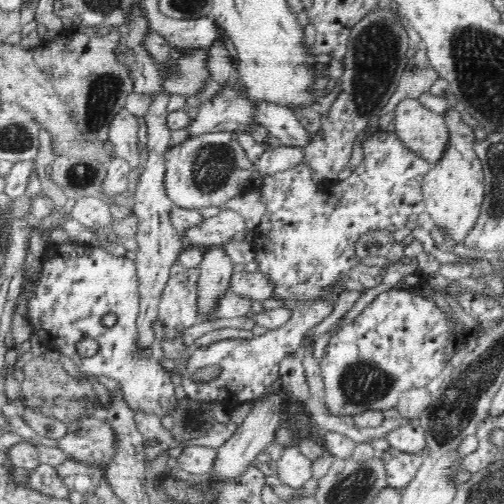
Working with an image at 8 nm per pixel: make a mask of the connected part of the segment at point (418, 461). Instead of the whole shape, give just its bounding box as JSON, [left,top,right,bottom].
[378,446,423,490]

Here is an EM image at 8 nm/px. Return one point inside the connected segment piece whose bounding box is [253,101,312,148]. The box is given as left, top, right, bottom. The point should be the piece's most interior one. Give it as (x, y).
(280, 121)

